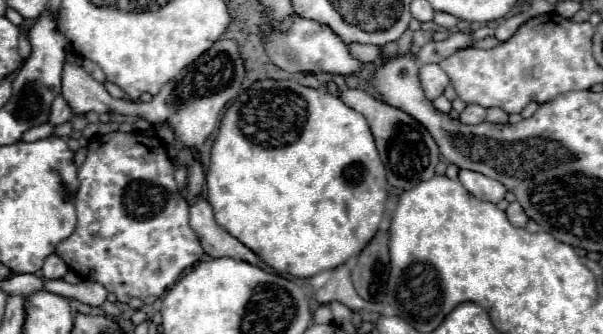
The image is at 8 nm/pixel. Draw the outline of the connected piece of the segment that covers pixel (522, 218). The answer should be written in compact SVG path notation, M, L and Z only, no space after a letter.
M512 202L512 204L506 208L506 216L508 216L508 220L510 220L514 226L526 226L526 222L528 222L528 216L524 214L524 210L522 210L522 206L520 206L518 202Z

